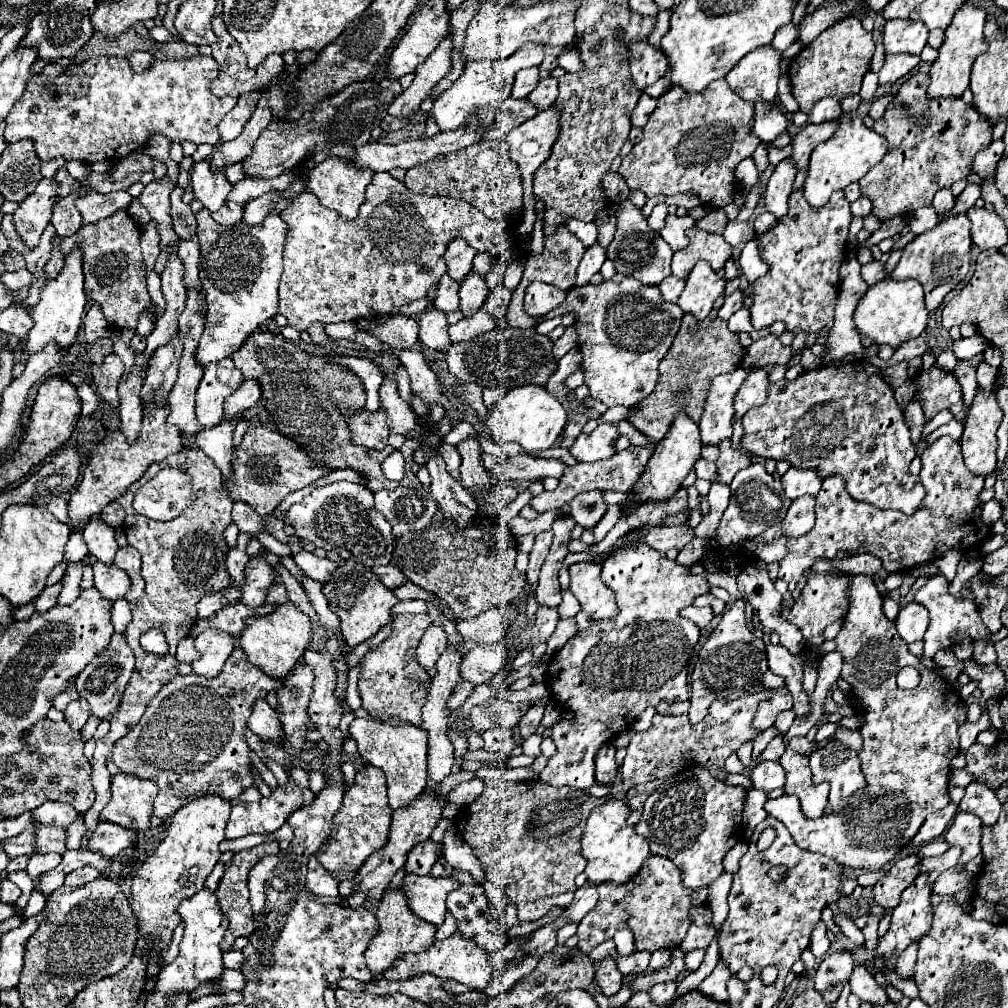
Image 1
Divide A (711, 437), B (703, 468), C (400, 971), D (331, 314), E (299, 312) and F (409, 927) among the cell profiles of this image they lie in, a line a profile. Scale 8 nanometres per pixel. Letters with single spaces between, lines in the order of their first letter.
A
B
C
D E
F

